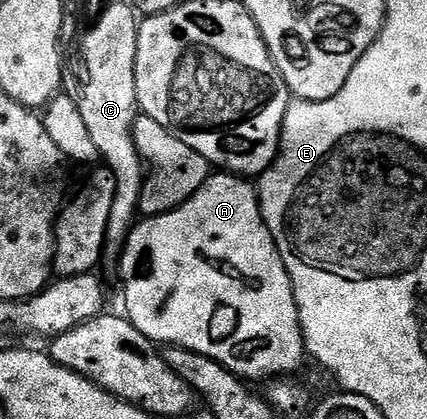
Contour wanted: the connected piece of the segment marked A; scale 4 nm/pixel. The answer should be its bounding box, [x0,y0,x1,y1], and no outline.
[118,174,305,382]

